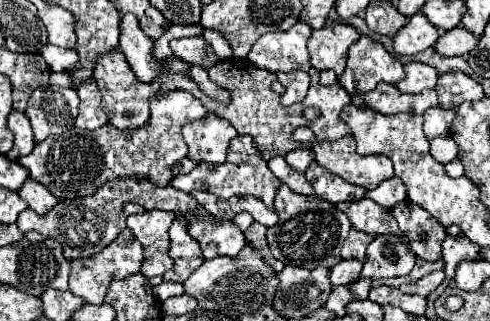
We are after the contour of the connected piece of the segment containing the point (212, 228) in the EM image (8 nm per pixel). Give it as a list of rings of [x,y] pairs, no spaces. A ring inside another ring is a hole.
[[[198,213],[190,217],[188,233],[200,243],[206,259],[218,255],[234,257],[238,255],[238,249],[242,249],[246,243],[244,233],[232,221],[218,221],[218,219],[206,221]]]

